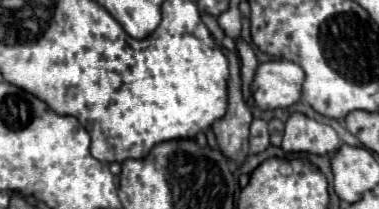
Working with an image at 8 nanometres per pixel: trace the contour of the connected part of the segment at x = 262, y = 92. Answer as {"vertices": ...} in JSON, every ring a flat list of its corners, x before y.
{"vertices":[[269,60,257,66,251,92,261,110,287,108,301,98,301,84,305,72,289,60]]}

